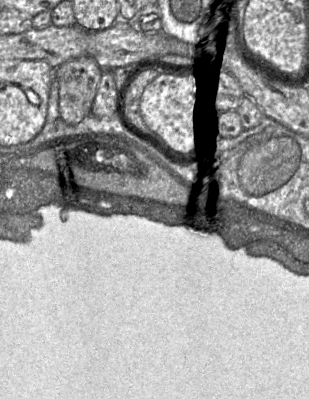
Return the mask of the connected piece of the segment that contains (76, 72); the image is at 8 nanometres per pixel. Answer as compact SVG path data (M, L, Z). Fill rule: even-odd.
M89 55L69 60L56 69L59 112L67 124L78 124L92 114L103 72Z

